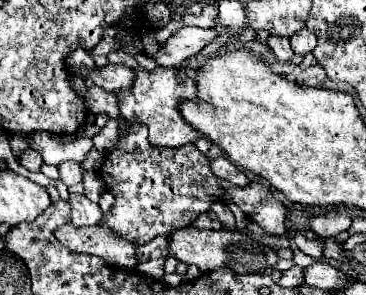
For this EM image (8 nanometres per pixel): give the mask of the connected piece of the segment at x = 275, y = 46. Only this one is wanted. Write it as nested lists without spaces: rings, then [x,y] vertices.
[[[268,37],[268,45],[270,49],[274,51],[274,55],[280,59],[280,61],[290,61],[294,51],[290,49],[290,41],[288,39],[280,39],[280,37]]]

